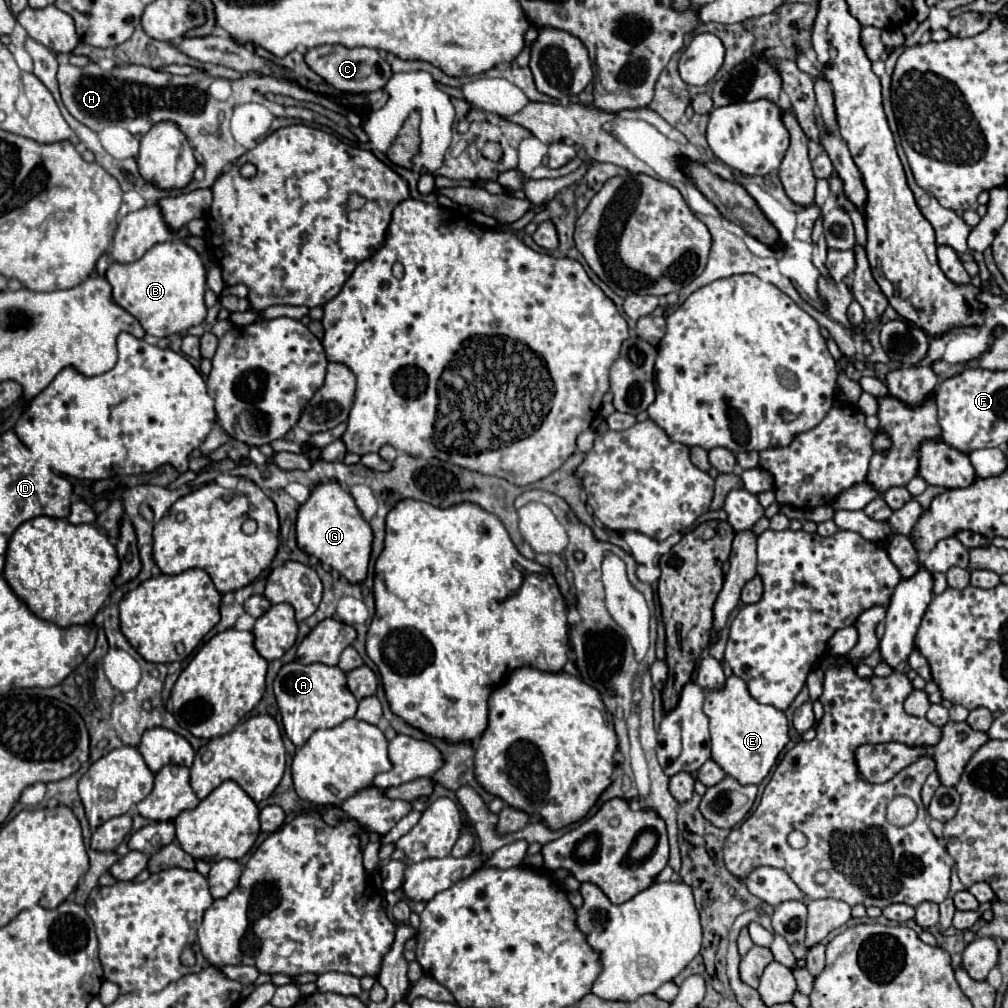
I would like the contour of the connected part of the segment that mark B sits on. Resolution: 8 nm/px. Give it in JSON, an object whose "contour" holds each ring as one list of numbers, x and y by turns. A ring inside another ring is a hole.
{"contour":[[185,241,159,243,135,263,111,263,107,281,113,287,115,303,127,309,149,335,159,339,169,337,205,321,207,307,203,295,207,289,207,271,203,257]]}

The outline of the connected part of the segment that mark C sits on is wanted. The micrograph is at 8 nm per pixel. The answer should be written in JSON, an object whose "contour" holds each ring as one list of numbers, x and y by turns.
{"contour":[[319,45,307,51,305,63,331,87,343,93,371,93,383,89,385,83,391,79,393,71,389,63,379,55,377,49,369,47,353,47,347,49,343,45]]}

